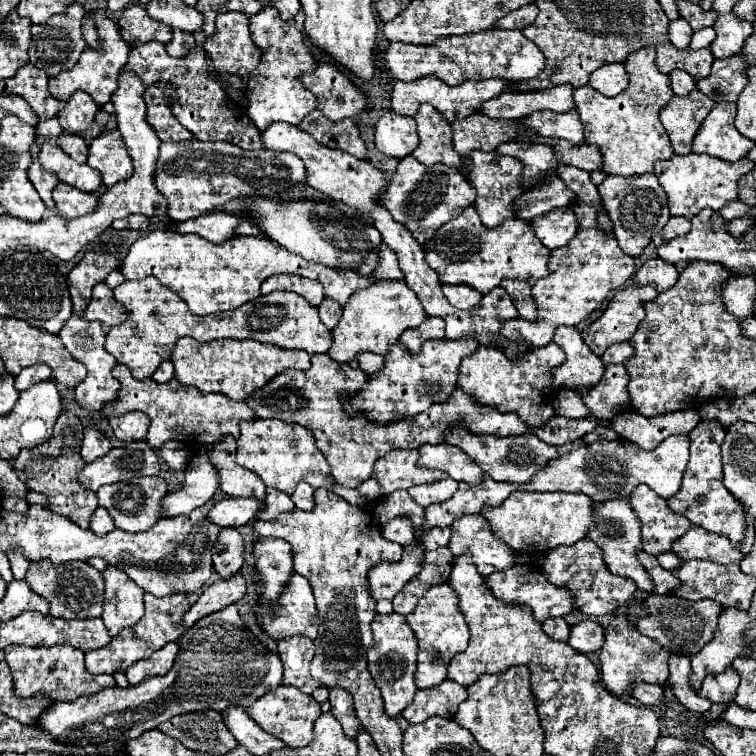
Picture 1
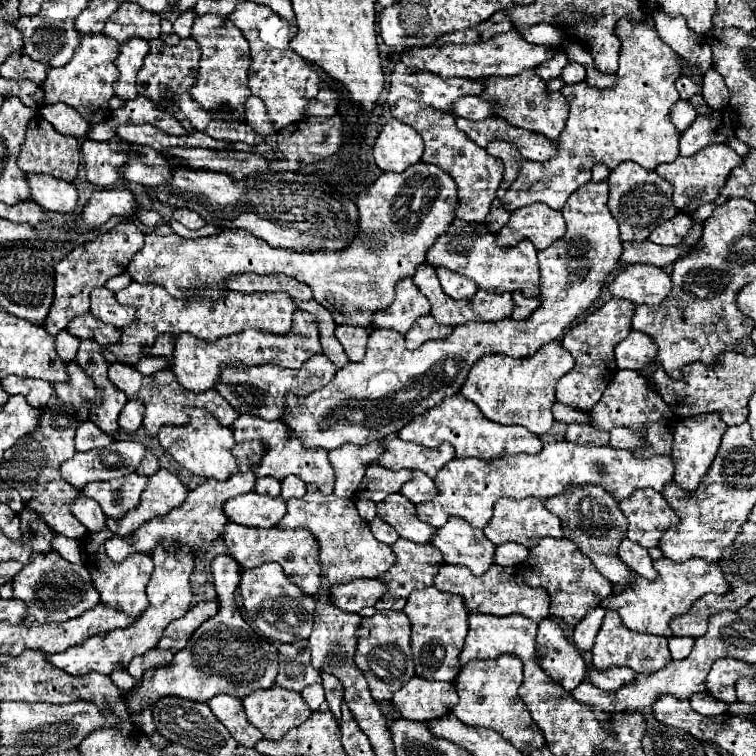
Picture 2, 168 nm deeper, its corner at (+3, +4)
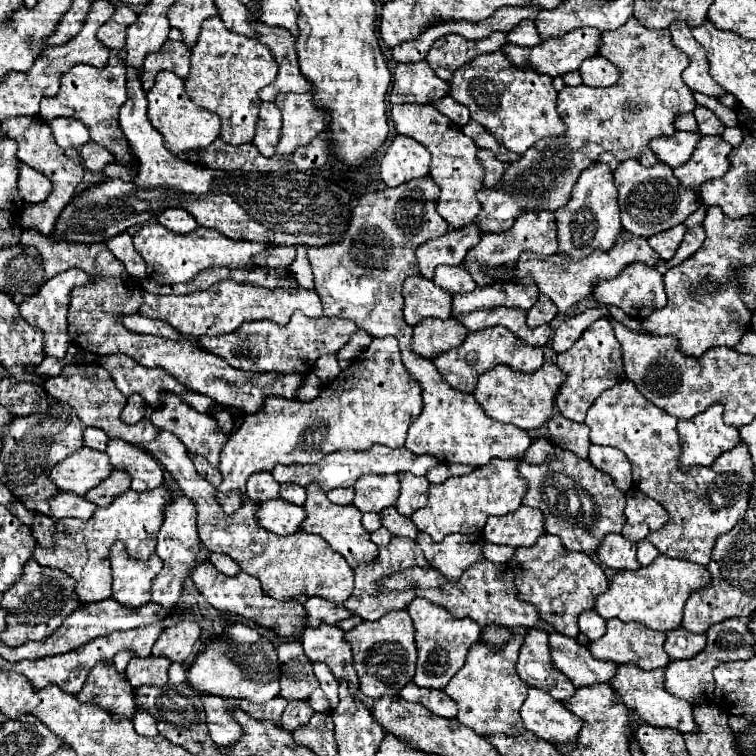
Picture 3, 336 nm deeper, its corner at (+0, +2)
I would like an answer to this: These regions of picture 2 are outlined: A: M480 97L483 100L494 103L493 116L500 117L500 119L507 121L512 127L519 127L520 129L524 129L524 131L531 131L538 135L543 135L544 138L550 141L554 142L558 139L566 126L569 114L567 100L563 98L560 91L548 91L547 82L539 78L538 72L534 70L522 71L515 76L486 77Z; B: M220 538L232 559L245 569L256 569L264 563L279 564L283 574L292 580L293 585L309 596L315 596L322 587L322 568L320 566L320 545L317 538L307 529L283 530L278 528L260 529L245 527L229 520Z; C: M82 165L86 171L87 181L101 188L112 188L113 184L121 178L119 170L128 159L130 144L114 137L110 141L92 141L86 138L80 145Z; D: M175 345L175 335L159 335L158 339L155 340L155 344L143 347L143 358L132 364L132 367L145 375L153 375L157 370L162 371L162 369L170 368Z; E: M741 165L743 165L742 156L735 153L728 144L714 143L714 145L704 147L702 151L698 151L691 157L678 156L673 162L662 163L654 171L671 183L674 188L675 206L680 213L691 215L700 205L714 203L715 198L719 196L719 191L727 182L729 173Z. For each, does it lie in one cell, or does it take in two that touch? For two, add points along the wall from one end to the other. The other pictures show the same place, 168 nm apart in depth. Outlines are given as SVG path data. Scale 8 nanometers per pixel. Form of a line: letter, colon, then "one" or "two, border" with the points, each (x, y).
A: one
B: one
C: one
D: two, border (143, 356), (161, 357), (170, 365)
E: one

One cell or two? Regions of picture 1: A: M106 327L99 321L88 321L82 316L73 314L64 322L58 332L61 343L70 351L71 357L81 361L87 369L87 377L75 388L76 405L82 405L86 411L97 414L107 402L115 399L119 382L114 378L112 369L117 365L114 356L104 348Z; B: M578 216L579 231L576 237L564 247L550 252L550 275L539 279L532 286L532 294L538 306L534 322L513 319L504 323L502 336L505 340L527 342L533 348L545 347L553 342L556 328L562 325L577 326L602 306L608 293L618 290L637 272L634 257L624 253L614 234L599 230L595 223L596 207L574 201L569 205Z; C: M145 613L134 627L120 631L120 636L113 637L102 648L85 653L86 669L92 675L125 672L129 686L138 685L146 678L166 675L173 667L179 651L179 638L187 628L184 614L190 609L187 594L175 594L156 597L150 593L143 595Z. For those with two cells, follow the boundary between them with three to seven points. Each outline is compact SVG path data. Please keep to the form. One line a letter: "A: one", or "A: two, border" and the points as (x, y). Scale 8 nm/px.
A: one
B: one
C: two, border (178, 642), (166, 642), (148, 657), (136, 660), (124, 671)

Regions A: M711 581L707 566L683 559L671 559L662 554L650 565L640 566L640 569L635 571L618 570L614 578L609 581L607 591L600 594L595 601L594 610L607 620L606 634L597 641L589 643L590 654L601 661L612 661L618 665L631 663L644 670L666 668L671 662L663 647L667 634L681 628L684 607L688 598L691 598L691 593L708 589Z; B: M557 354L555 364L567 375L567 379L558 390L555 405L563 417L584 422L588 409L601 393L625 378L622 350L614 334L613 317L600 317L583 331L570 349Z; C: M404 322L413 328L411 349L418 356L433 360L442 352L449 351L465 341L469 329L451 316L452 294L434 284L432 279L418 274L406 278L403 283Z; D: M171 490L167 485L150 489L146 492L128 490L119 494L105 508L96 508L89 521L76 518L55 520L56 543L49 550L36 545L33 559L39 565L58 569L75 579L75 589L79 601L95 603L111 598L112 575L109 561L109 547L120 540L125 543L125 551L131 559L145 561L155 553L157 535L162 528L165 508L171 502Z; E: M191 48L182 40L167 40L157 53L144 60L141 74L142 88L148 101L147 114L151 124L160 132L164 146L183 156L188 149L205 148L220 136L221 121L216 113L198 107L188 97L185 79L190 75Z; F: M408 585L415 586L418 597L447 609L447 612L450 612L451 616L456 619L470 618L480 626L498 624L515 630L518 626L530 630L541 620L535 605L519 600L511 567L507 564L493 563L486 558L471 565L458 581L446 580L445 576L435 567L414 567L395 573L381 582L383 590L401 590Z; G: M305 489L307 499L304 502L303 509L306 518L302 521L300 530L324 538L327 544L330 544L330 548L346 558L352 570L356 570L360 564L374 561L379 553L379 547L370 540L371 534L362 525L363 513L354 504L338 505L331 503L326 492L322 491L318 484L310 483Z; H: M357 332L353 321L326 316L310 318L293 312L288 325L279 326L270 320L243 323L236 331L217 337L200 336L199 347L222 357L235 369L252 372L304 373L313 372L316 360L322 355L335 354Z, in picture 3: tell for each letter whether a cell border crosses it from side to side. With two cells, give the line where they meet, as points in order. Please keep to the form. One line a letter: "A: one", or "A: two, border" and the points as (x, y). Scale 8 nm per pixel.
A: two, border (607, 620), (617, 617), (625, 622), (634, 621), (648, 628), (667, 633)
B: one
C: two, border (450, 317), (422, 318), (412, 327)
D: one
E: two, border (184, 79), (169, 70), (163, 70), (154, 79), (153, 84), (146, 92)
F: one
G: one
H: one

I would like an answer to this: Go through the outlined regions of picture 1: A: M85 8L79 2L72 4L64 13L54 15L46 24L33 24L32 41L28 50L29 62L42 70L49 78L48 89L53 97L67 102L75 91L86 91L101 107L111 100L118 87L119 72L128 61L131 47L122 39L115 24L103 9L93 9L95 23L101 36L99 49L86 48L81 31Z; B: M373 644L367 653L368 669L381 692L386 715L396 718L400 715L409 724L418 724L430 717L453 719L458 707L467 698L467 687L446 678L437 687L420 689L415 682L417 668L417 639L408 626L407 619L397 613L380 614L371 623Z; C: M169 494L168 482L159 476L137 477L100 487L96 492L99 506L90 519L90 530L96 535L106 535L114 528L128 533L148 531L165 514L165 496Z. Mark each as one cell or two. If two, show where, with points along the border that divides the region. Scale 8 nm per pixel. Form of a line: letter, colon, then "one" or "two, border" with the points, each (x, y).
A: two, border (85, 47), (77, 61), (68, 70), (64, 70), (55, 77), (49, 78)
B: two, border (419, 688), (413, 697), (413, 701), (401, 714)
C: two, border (99, 506), (103, 506), (109, 512), (115, 527)

